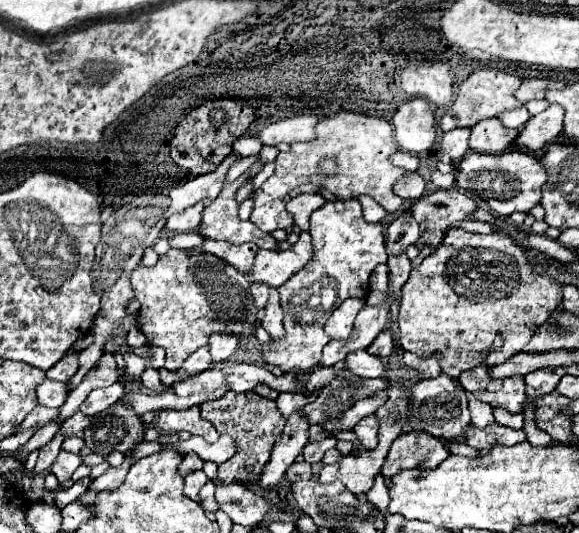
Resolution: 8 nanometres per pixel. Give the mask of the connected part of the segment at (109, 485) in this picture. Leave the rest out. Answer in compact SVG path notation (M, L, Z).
M126 459L120 467L112 467L108 473L104 473L102 477L98 477L98 479L92 479L92 483L90 483L90 493L100 493L100 491L114 491L114 489L118 489L122 483L124 483L124 477L126 477L126 473L128 473L128 469L130 469L130 461Z

